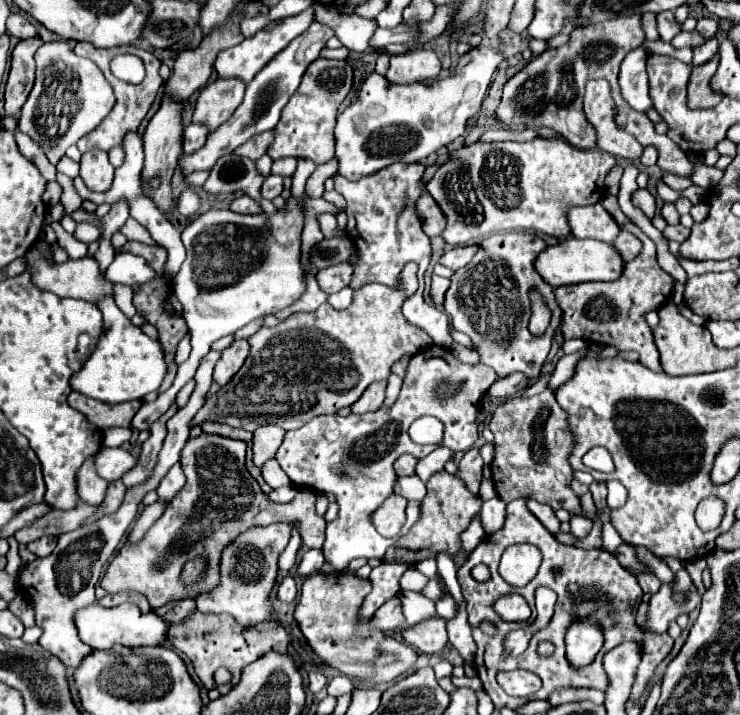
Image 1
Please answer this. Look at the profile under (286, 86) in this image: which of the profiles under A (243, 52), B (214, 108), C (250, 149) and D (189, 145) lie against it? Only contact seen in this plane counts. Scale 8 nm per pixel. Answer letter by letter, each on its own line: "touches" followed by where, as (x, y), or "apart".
A: touches (279, 51)
B: touches (233, 112)
C: touches (251, 137)
D: touches (198, 149)

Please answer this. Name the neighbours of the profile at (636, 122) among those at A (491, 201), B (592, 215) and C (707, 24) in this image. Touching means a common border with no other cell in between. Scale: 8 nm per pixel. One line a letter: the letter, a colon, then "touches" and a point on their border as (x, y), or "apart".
A: touches (574, 145)
B: apart
C: apart

